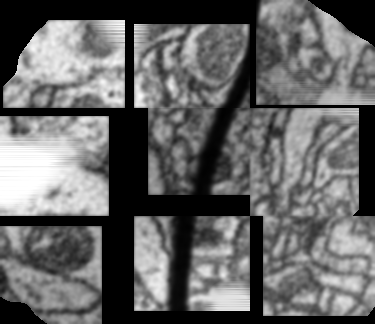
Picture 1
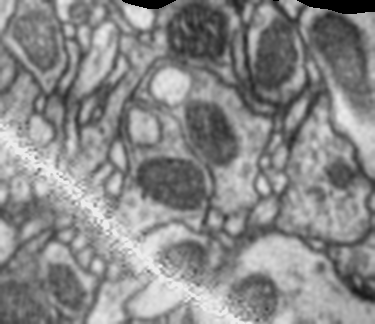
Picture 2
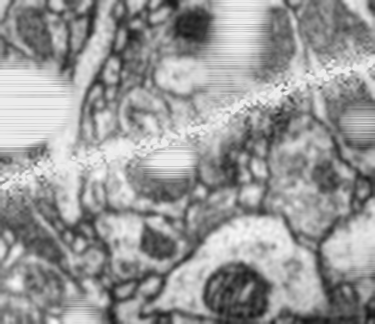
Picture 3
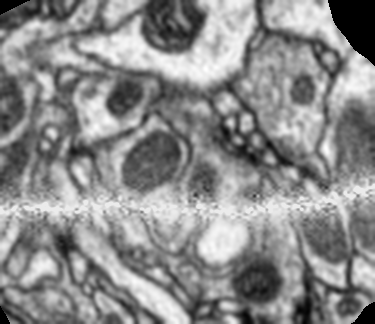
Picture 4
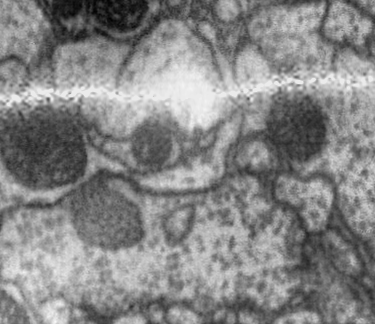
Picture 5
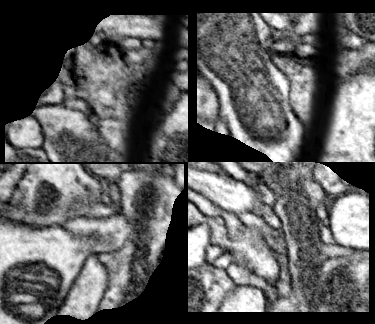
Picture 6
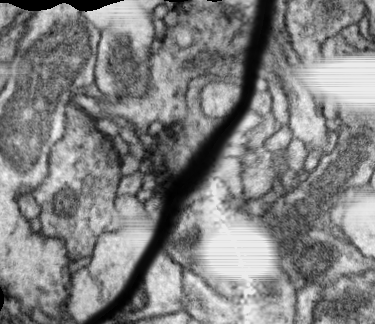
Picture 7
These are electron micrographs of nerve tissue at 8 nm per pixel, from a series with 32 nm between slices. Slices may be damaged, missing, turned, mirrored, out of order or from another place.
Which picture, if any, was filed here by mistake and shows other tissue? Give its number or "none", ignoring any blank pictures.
5

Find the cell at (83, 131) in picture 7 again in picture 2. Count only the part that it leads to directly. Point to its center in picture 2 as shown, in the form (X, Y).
(326, 198)

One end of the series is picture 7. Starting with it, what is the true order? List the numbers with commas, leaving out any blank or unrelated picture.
7, 6, 3, 4, 1, 2

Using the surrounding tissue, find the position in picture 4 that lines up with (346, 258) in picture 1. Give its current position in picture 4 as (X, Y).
(26, 256)

